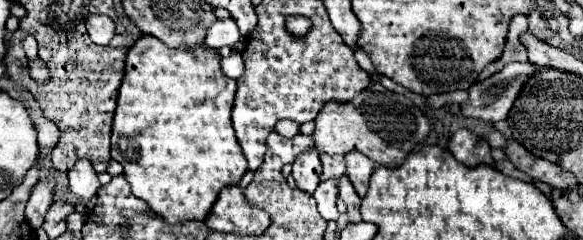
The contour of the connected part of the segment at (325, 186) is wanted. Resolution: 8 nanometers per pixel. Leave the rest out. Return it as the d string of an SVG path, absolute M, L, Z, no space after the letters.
M335 179L319 183L317 191L313 193L313 197L317 201L317 209L319 209L321 217L327 219L327 221L337 221L337 217L339 217L337 203L335 203L337 201L337 193L339 193L339 189L337 189L337 181Z

